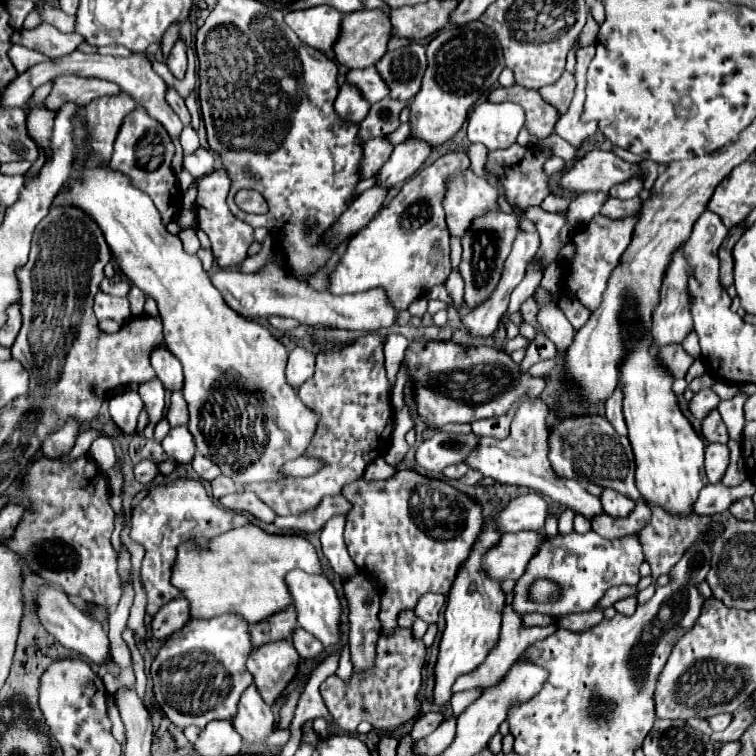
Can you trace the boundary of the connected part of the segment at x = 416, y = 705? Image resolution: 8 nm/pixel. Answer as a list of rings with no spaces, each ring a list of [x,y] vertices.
[[[394,629],[392,635],[382,635],[376,641],[374,667],[366,671],[354,671],[348,681],[338,675],[330,675],[322,685],[322,699],[338,715],[338,727],[342,731],[356,731],[360,721],[368,721],[378,733],[394,733],[404,727],[408,721],[414,721],[420,715],[422,703],[418,691],[422,687],[422,667],[426,661],[426,645],[422,639],[412,635],[412,629]]]

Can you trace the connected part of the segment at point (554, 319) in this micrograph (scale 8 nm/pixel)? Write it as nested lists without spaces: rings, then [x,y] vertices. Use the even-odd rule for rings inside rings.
[[[536,289],[538,301],[540,301],[540,313],[538,313],[538,321],[542,325],[542,331],[546,333],[546,337],[556,345],[558,353],[564,353],[570,345],[572,345],[572,337],[574,337],[574,327],[568,323],[568,319],[560,313],[560,309],[548,301],[548,295],[544,289]]]

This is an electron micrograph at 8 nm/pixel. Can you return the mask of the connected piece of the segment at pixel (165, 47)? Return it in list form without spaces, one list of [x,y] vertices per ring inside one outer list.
[[[173,23],[164,34],[161,41],[162,61],[166,61],[166,55],[170,54],[172,47],[178,39],[181,23]]]

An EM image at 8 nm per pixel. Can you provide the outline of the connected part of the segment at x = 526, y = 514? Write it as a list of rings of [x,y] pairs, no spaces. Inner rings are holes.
[[[526,493],[512,499],[500,513],[498,529],[502,533],[516,533],[522,529],[544,531],[544,521],[548,517],[548,503],[540,493]]]

